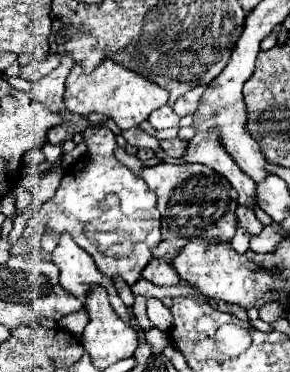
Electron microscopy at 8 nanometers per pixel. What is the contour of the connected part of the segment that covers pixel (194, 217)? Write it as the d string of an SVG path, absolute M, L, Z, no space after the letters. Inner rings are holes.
M158 163L154 167L146 167L140 177L148 183L148 187L156 187L158 203L156 209L162 215L162 241L154 247L152 257L172 263L176 255L180 255L184 243L188 239L208 239L208 243L228 243L236 233L236 191L232 185L214 175L212 169L200 163ZM208 221L212 221L208 225Z

